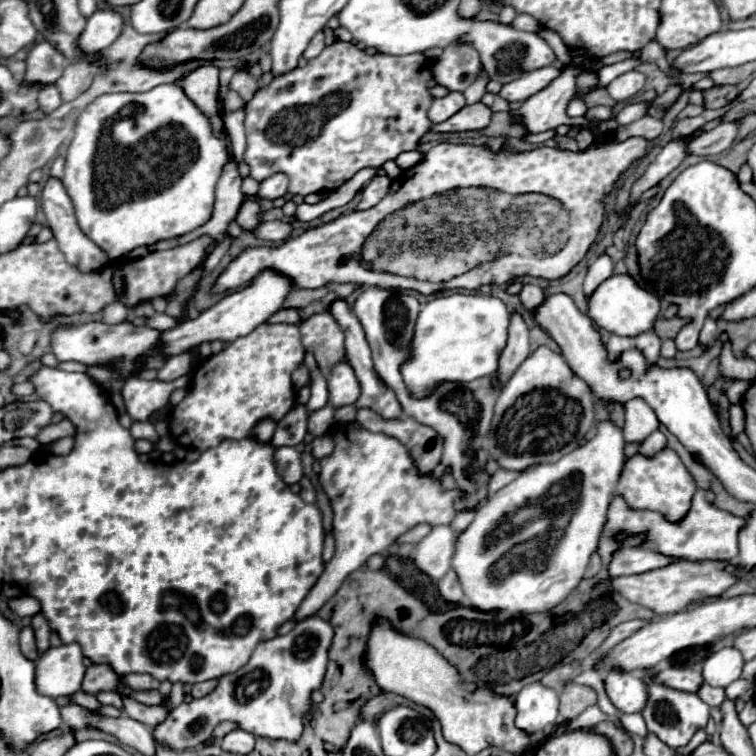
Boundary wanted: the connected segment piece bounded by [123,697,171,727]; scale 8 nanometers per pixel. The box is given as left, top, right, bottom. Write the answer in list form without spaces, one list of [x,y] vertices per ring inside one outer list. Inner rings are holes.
[[[123,697],[123,703],[125,703],[125,713],[129,717],[133,717],[135,721],[141,721],[147,727],[161,723],[161,719],[165,719],[165,715],[169,715],[169,711],[171,711],[169,703],[165,707],[149,707],[149,705],[137,703],[131,697]]]

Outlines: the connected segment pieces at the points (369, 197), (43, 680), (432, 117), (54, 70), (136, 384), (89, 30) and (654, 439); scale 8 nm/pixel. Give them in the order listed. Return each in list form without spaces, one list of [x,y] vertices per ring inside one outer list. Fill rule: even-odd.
[[[373,177],[373,179],[365,185],[365,189],[363,189],[363,193],[361,193],[361,203],[357,205],[357,209],[371,209],[371,207],[375,207],[375,205],[387,195],[389,185],[391,185],[389,177]]]
[[[79,643],[59,645],[45,651],[37,661],[37,691],[45,697],[71,697],[79,691],[85,675]]]
[[[447,93],[441,99],[433,99],[427,115],[431,123],[441,123],[449,117],[453,117],[457,111],[461,111],[465,107],[465,97],[463,93]]]
[[[35,43],[27,53],[27,81],[41,85],[51,85],[61,77],[67,59],[51,43]]]
[[[141,377],[127,379],[121,395],[129,417],[133,421],[149,421],[153,413],[161,411],[169,403],[169,395],[175,387],[177,383],[145,381]]]
[[[113,9],[95,11],[85,25],[85,31],[77,37],[77,47],[85,51],[85,55],[99,53],[107,49],[123,31],[123,19]]]
[[[657,429],[657,431],[653,431],[653,433],[641,443],[639,451],[641,451],[643,455],[655,455],[655,453],[661,451],[665,445],[667,445],[667,439],[665,439],[665,435]]]

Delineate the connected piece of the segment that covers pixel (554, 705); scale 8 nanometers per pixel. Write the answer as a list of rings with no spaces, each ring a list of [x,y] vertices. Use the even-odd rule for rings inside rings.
[[[531,683],[517,693],[515,709],[515,727],[537,739],[551,733],[559,709],[559,697],[553,689],[547,689],[541,683]]]

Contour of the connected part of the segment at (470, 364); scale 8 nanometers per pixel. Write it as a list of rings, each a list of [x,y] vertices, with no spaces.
[[[453,293],[423,305],[411,339],[411,355],[401,363],[409,393],[433,393],[441,383],[467,383],[489,377],[499,369],[499,355],[507,343],[509,311],[491,295]]]

